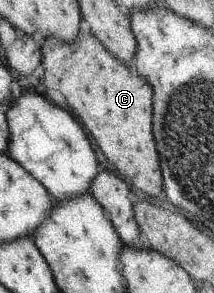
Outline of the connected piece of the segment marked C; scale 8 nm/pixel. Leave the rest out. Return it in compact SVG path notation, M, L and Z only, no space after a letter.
M78 33L72 43L46 37L41 47L40 64L46 89L58 91L66 97L66 105L78 113L76 119L84 131L92 135L108 163L114 163L116 171L120 173L119 178L130 181L130 185L140 189L153 201L160 199L163 196L160 193L162 177L150 133L150 85L146 85L146 81L142 81L138 75L132 75L128 67L106 53L106 49L91 33Z

